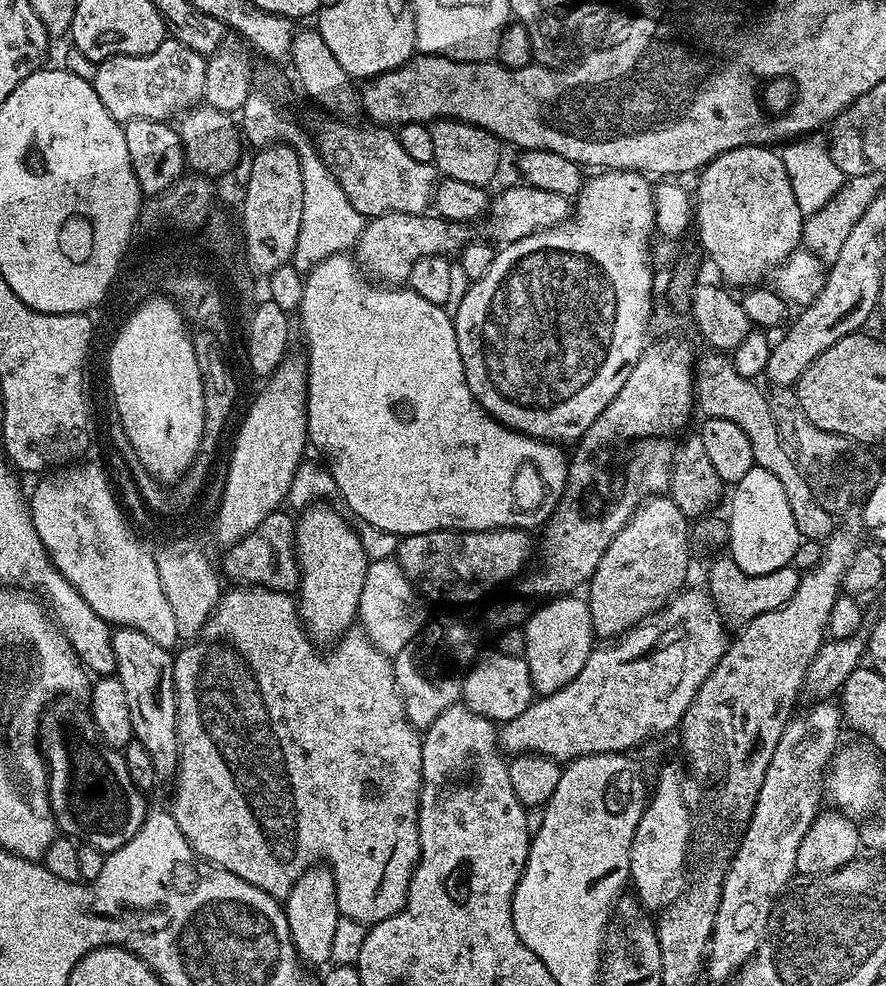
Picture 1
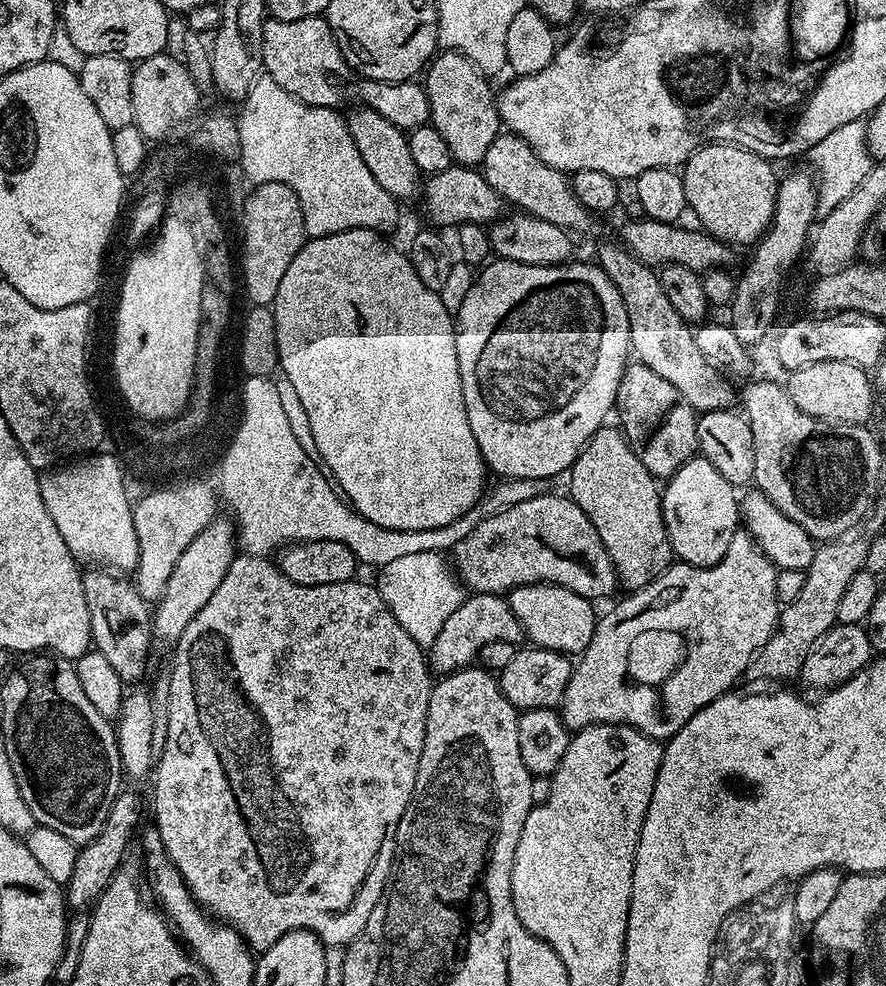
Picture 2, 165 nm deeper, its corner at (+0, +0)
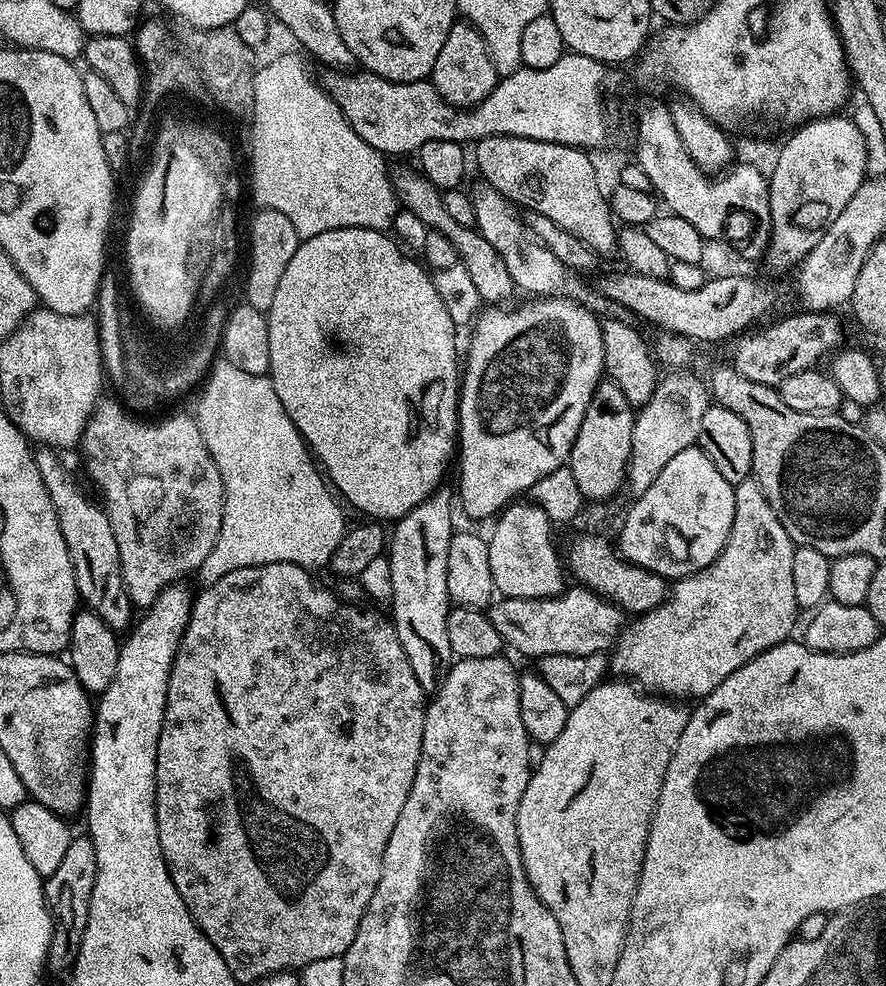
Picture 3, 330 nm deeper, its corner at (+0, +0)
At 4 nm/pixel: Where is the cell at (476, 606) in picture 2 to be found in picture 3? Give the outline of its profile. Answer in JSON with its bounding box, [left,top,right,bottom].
[487,586,626,658]

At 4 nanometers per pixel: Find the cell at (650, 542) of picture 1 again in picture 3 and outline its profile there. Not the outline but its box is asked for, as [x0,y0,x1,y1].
[566,378,636,502]

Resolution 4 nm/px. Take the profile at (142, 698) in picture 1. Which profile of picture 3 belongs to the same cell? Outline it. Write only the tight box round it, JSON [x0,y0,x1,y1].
[34,446,134,633]

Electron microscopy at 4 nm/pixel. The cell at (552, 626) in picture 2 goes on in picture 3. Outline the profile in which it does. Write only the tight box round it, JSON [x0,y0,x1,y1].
[487,502,566,598]

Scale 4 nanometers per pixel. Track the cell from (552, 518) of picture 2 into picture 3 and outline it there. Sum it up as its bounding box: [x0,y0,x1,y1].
[566,534,670,614]

